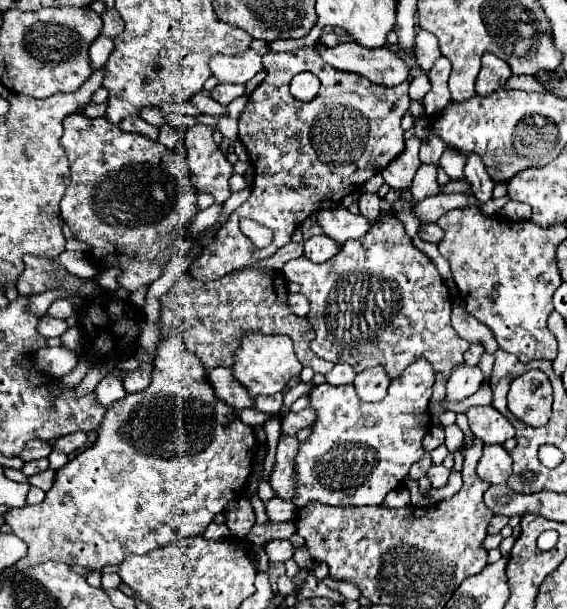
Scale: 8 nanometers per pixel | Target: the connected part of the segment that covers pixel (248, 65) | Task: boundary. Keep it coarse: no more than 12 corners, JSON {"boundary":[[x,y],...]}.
{"boundary":[[214,55],[210,71],[220,83],[246,83],[262,71],[262,57]]}

